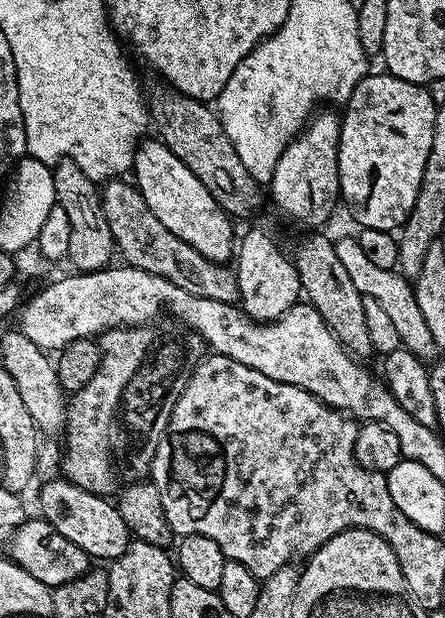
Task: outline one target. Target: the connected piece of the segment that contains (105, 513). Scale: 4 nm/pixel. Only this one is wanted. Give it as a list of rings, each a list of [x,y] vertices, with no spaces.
[[[56,476],[41,490],[40,517],[46,518],[59,532],[59,536],[67,536],[77,547],[83,548],[90,559],[105,558],[112,560],[123,556],[129,547],[131,535],[127,524],[123,524],[123,516],[119,516],[116,505],[108,497],[92,494]]]

